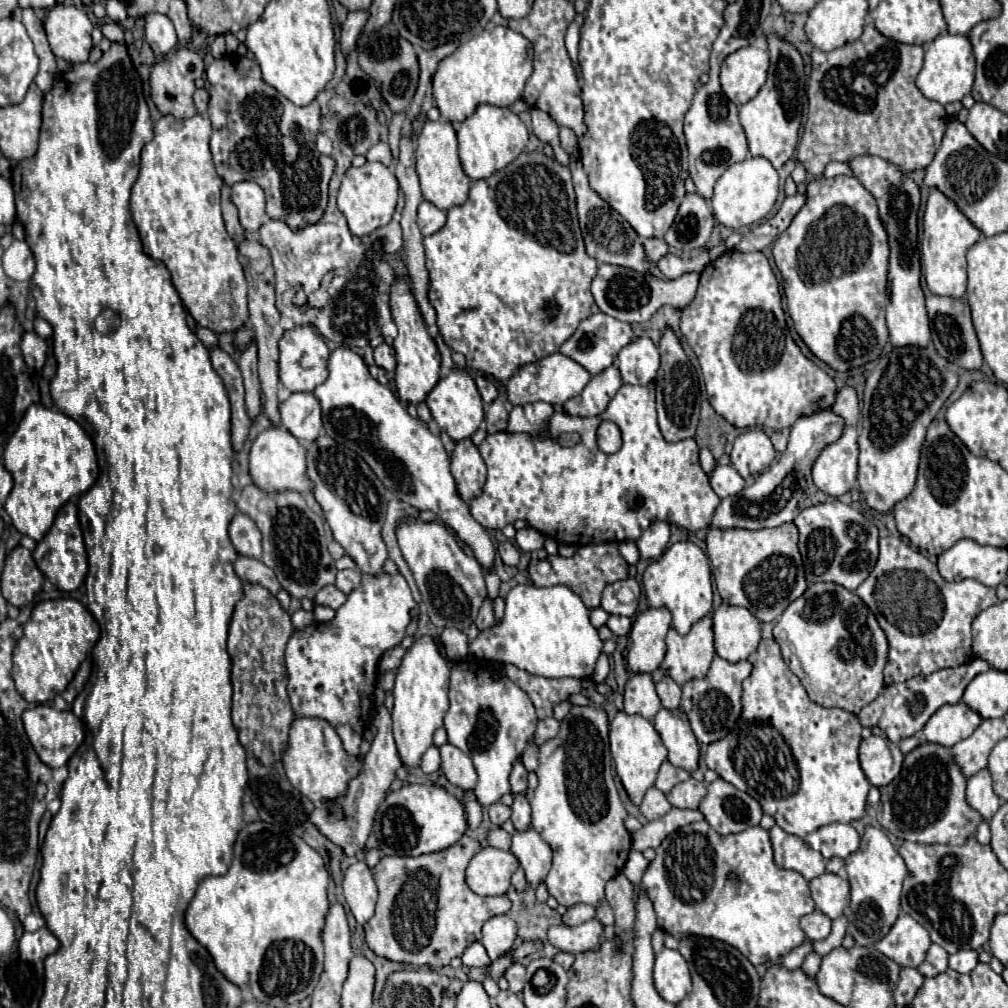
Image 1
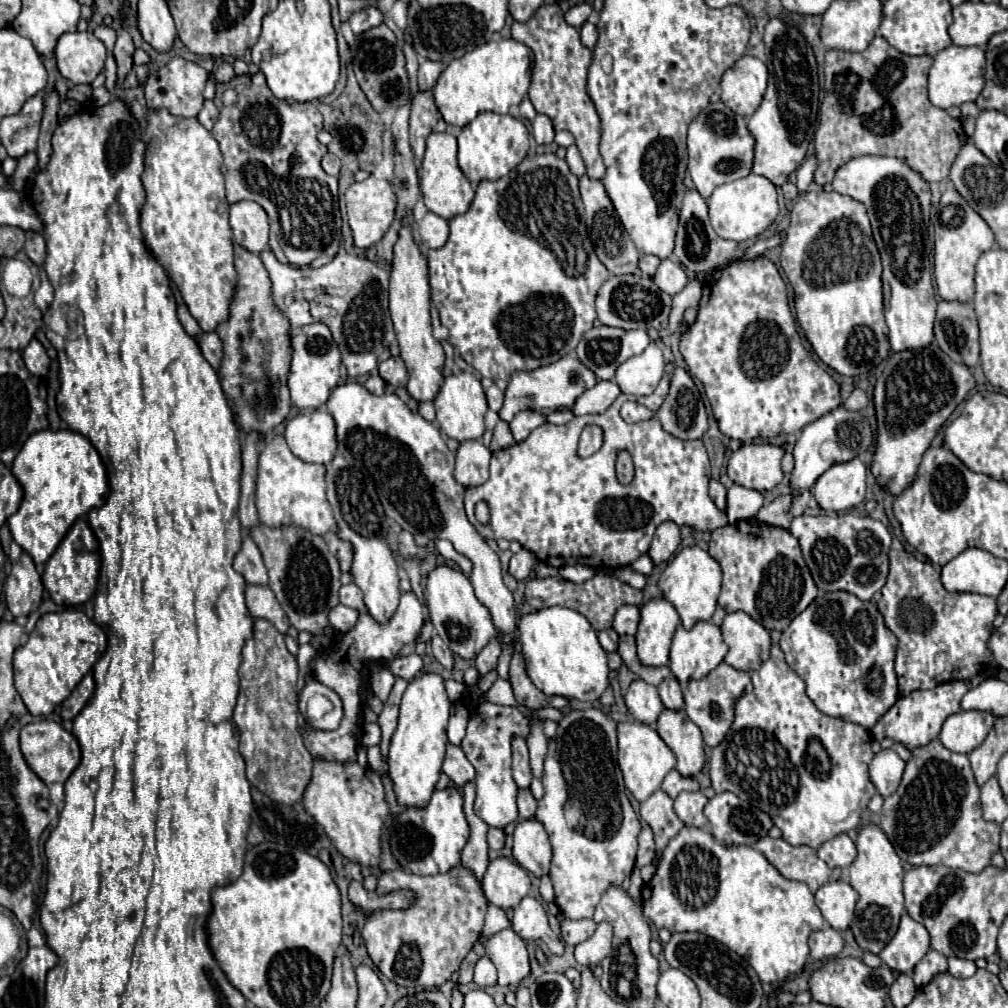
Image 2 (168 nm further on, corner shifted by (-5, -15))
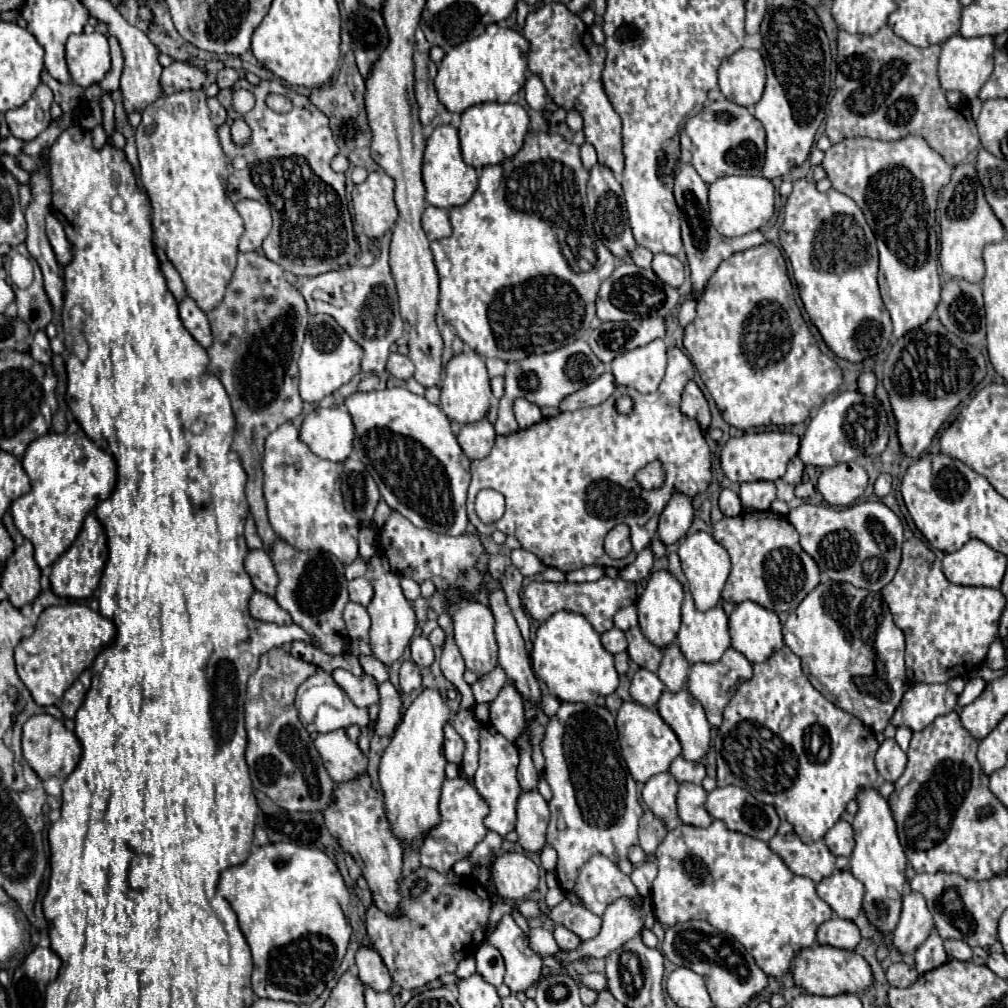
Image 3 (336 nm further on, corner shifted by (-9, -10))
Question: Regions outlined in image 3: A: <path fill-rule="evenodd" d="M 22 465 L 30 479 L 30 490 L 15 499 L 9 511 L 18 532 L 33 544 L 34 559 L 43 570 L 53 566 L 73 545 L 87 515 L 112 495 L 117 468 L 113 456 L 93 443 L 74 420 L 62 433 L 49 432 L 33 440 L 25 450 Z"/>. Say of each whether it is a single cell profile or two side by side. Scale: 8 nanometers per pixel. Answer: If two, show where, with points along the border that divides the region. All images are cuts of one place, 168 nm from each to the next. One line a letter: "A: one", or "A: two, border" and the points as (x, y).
A: one

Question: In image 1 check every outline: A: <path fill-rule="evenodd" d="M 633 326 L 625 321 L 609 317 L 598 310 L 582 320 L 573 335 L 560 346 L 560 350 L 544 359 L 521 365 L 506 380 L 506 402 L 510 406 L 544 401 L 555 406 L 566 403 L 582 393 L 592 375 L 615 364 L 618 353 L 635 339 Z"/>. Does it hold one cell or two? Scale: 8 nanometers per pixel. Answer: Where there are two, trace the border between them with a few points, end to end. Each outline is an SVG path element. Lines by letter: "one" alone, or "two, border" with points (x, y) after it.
A: two, border (559, 352), (573, 358), (592, 374)

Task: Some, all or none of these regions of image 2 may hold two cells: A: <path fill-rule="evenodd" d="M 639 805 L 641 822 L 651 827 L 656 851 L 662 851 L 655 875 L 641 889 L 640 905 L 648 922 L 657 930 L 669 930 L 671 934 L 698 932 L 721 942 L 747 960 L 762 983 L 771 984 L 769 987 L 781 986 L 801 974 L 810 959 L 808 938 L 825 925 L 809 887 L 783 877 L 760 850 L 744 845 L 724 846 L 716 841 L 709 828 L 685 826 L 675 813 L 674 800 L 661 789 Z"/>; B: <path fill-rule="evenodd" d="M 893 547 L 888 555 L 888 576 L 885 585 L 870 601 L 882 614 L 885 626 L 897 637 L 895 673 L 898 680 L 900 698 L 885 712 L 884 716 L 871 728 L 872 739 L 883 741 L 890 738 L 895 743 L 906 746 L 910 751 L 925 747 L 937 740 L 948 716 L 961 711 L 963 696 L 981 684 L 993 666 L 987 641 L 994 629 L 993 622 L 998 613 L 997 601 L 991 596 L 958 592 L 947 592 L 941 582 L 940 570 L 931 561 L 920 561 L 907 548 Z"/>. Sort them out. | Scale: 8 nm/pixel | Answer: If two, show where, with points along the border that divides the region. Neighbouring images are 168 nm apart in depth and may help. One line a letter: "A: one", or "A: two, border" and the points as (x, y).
A: two, border (685, 826), (673, 838), (662, 850)
B: two, border (986, 672), (979, 672), (967, 681), (945, 681), (930, 689), (916, 689), (900, 696)

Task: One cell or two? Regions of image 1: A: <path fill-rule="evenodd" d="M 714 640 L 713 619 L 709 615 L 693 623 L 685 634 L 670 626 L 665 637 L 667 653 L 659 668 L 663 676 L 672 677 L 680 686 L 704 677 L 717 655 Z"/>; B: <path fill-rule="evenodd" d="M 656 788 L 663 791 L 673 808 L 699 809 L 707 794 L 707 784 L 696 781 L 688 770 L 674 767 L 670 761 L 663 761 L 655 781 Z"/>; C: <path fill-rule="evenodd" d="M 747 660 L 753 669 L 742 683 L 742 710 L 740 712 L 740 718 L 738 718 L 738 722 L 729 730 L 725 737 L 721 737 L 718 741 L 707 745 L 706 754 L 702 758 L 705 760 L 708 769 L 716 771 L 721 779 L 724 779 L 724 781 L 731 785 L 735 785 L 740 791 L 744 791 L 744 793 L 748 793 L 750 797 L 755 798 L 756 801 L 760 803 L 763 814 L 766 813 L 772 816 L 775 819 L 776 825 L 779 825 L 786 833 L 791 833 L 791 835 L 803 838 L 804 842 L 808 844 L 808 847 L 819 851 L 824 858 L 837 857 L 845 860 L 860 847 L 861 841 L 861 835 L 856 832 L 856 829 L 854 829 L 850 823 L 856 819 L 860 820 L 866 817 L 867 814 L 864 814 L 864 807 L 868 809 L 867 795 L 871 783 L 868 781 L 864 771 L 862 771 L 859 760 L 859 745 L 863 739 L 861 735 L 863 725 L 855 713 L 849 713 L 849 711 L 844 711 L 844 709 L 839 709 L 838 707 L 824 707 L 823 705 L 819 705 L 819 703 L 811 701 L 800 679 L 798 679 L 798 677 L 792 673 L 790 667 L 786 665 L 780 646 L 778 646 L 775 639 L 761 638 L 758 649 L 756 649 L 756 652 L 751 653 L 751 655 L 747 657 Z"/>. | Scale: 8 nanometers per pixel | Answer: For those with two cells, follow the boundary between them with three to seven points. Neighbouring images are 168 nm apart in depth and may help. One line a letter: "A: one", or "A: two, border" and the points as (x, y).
A: one
B: two, border (690, 775), (685, 780), (678, 782), (667, 794)
C: two, border (849, 824), (839, 821), (829, 822), (802, 837)

